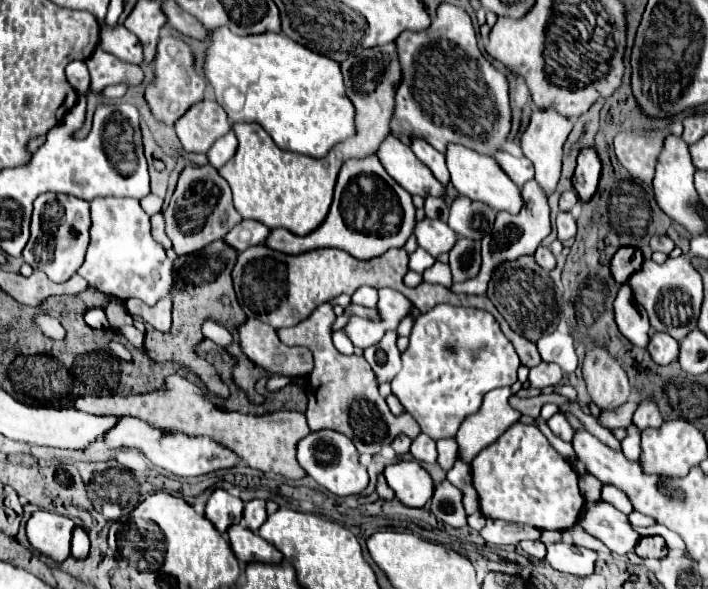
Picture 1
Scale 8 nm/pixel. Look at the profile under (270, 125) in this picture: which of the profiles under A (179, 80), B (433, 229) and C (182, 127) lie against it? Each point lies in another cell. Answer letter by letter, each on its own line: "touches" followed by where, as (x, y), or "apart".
A: touches (206, 79)
B: apart
C: touches (222, 108)

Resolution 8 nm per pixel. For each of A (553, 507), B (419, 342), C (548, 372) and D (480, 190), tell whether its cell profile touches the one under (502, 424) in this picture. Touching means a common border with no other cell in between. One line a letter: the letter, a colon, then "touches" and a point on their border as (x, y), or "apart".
A: touches (494, 441)
B: touches (480, 406)
C: apart
D: apart

